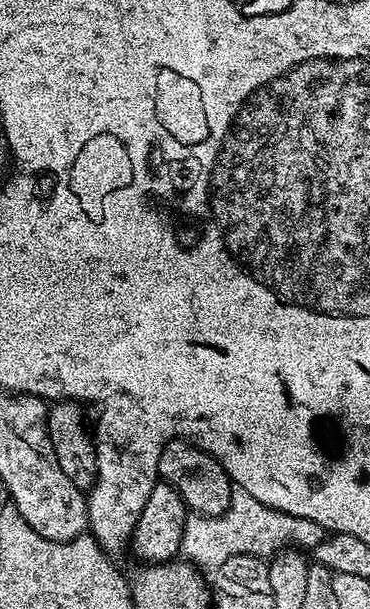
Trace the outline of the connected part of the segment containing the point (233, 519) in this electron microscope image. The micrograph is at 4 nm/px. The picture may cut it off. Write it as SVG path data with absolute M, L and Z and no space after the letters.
M241 491L230 494L230 506L218 518L187 516L182 536L181 556L199 570L221 570L233 557L269 559L285 547L312 551L328 536L328 531L312 519L300 519L282 511L269 509Z

